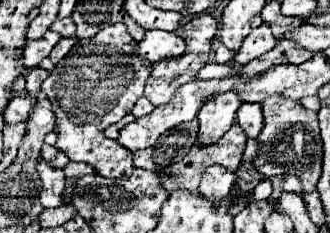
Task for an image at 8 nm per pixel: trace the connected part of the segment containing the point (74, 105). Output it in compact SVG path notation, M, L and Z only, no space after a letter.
M104 26L88 42L78 42L42 82L42 90L48 94L56 114L54 132L58 140L54 146L72 162L90 164L104 178L128 178L134 170L132 152L104 136L104 130L130 114L136 100L144 94L152 66L132 56L136 56L136 42L126 32L126 26Z

